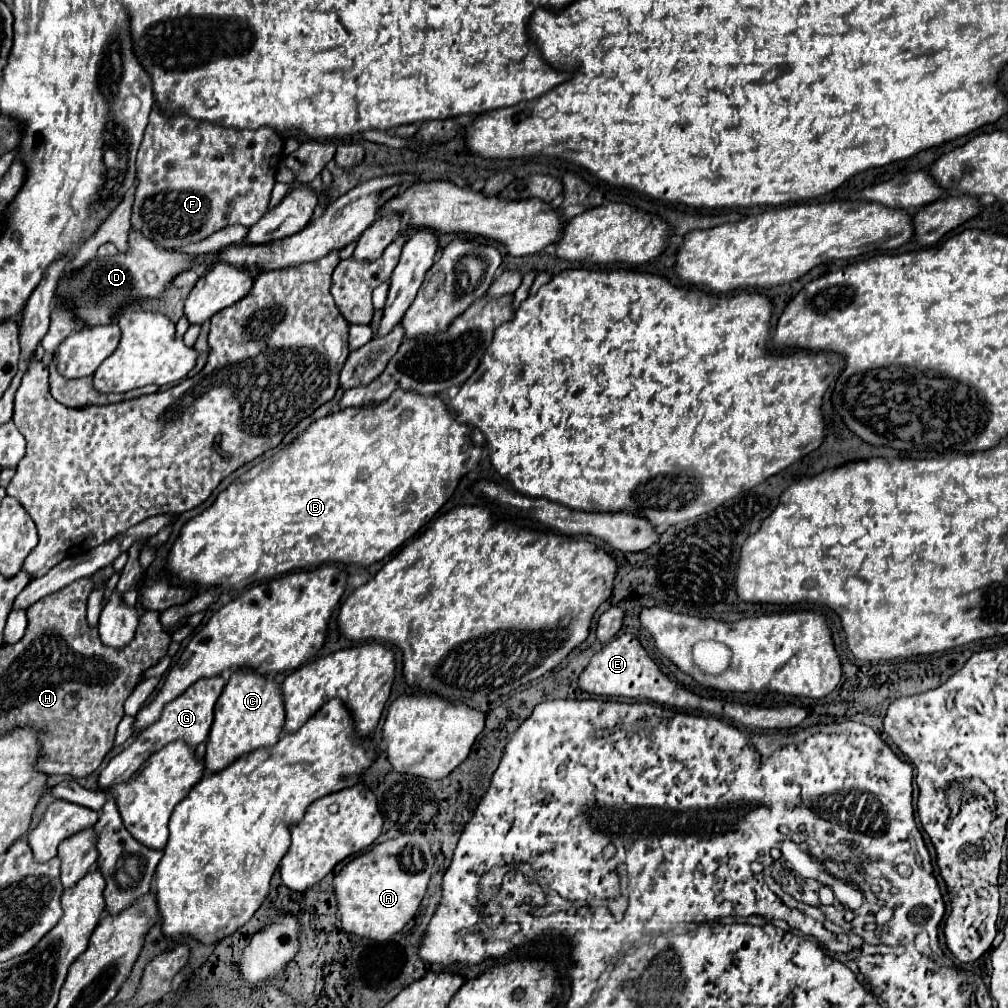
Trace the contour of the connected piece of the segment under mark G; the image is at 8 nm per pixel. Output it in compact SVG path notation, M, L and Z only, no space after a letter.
M215 676L215 678L201 678L199 682L195 682L193 686L189 686L181 696L177 696L175 700L171 700L167 704L167 708L163 708L163 714L159 718L159 722L155 722L153 726L145 728L137 738L135 742L125 748L121 754L117 754L115 758L109 760L109 764L101 770L99 774L99 790L109 790L113 788L115 784L123 784L131 778L131 774L135 774L147 760L151 754L155 754L157 750L161 750L163 746L175 742L175 740L183 740L187 746L191 746L193 750L207 740L209 736L209 728L211 728L211 722L213 722L213 706L217 702L217 698L221 696L223 692L223 686L225 686L225 678L223 676Z

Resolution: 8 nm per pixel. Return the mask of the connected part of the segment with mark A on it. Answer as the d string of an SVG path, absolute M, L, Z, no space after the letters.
M399 836L355 856L333 880L343 930L377 942L389 940L417 912L433 870L435 860L423 836Z

